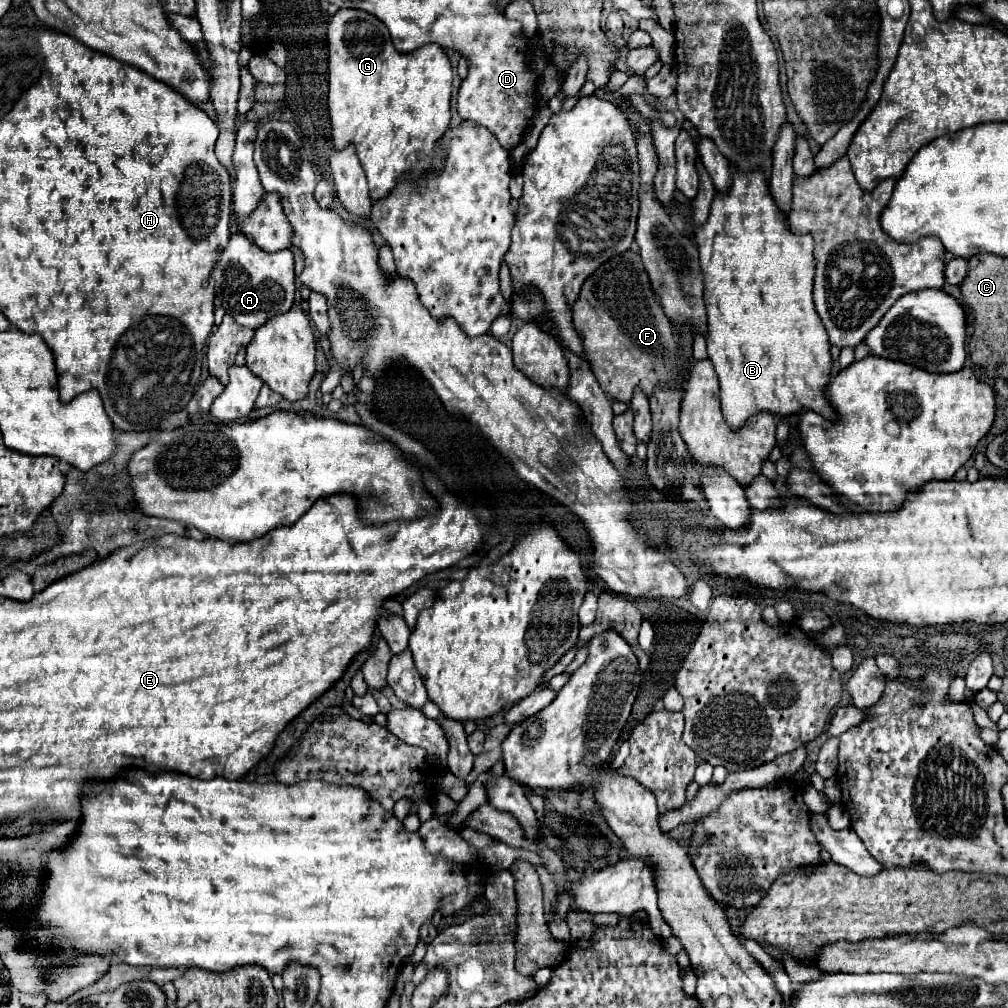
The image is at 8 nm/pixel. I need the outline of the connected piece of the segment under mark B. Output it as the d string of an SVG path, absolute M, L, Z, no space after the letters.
M732 168L732 190L728 194L716 194L714 202L710 206L710 216L708 220L696 228L694 232L694 240L698 244L698 252L700 252L700 264L702 264L702 272L704 272L704 302L706 302L706 312L708 312L708 334L706 334L706 342L708 342L708 358L714 364L716 376L720 380L720 400L722 400L722 412L726 418L726 424L730 426L730 430L740 430L744 426L744 422L748 418L752 418L758 412L770 412L772 416L778 418L790 418L796 414L802 414L806 410L812 410L820 416L824 416L830 422L838 420L838 414L834 412L832 404L826 398L826 386L830 382L830 372L832 372L832 356L830 356L830 342L828 342L828 334L824 324L820 322L820 316L816 314L814 308L814 300L812 300L812 286L814 286L814 240L810 234L806 236L796 236L794 232L790 232L788 222L784 218L784 214L778 210L774 198L770 196L770 190L766 186L766 178L760 172L752 172L752 174L740 174L736 168Z

